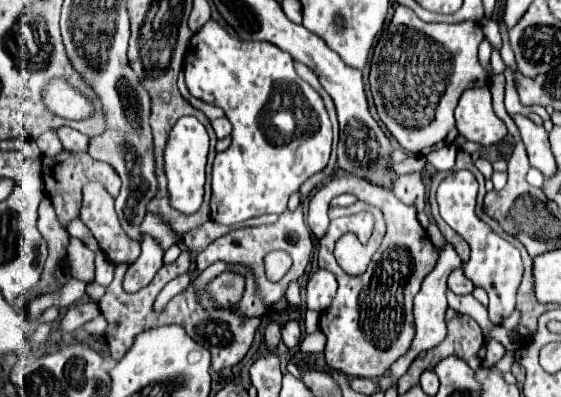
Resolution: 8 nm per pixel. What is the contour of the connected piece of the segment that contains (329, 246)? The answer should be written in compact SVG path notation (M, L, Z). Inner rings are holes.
M344 174L344 176L336 176L336 178L332 178L332 180L330 180L330 182L326 184L326 186L322 186L322 188L320 188L320 190L318 190L318 192L316 192L314 196L312 196L312 200L310 200L310 208L308 208L308 218L306 218L306 222L308 222L308 226L310 226L310 230L314 232L314 236L316 236L316 238L322 238L322 236L324 236L324 238L320 240L320 248L318 248L318 266L320 266L320 268L324 268L324 270L330 270L330 272L334 272L334 274L336 274L336 278L338 278L338 292L336 292L334 300L332 300L332 304L330 304L330 306L328 306L328 308L326 308L326 310L324 310L324 312L320 314L320 330L322 330L322 332L326 334L326 338L328 338L328 342L326 342L326 350L324 350L324 356L326 356L326 364L328 364L328 366L330 366L332 370L338 370L338 372L342 372L342 374L348 374L348 376L352 376L352 378L382 378L382 376L384 376L384 374L386 374L386 372L390 370L390 366L392 366L392 364L394 364L394 362L396 362L396 360L398 360L398 358L400 358L402 354L406 354L406 350L408 350L408 348L410 348L410 344L412 344L412 338L414 338L414 316L412 316L412 300L414 300L414 296L418 294L418 290L420 290L420 284L422 284L424 276L426 276L426 274L430 274L430 272L434 270L434 264L438 262L438 256L440 256L440 250L438 250L438 248L436 248L436 246L434 246L434 244L430 242L430 238L428 238L426 230L424 230L424 228L420 226L420 222L418 222L418 218L416 218L416 208L414 208L414 206L406 206L406 204L402 204L402 202L400 202L400 200L398 200L398 198L396 198L396 196L394 196L392 192L388 192L388 190L382 190L382 188L378 188L378 186L374 186L374 184L366 182L366 180L362 180L362 178L354 178L352 174ZM340 194L354 194L354 196L356 196L358 200L362 200L362 202L368 202L368 204L374 204L376 208L380 208L380 210L384 212L384 218L386 218L386 224L388 224L388 232L386 232L386 236L384 236L384 240L382 240L382 246L380 246L378 254L374 256L374 262L372 262L372 266L368 266L366 274L362 274L360 278L354 278L354 276L348 276L348 274L346 274L346 272L344 272L344 270L342 270L342 268L338 266L338 262L336 262L336 258L334 258L334 244L336 244L336 240L338 240L338 234L326 234L326 236L324 236L324 232L326 232L326 228L328 228L328 222L330 222L330 218L328 218L328 204L330 204L330 200L332 200L334 196L340 196Z

